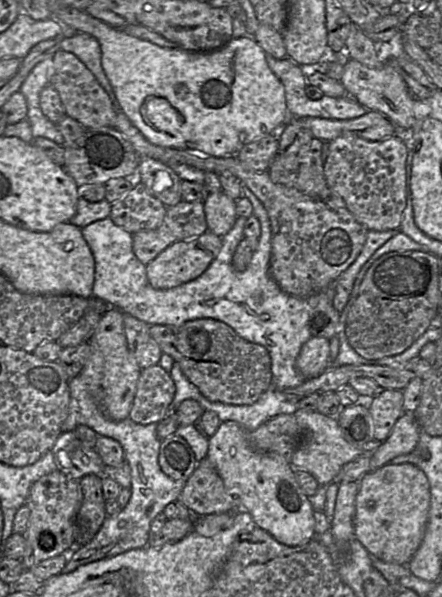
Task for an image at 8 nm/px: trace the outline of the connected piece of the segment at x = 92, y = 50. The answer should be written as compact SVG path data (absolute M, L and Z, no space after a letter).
M76 32L61 41L60 50L76 55L92 72L102 88L105 89L114 110L116 109L118 113L124 113L102 68L101 46L94 36L86 32Z

